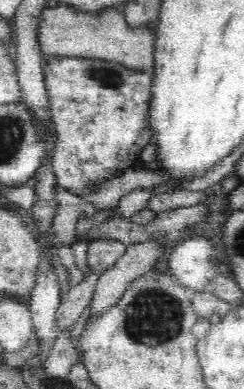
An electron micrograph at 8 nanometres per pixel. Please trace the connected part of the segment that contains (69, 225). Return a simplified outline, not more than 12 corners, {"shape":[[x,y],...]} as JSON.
{"shape":[[60,187],[55,243],[72,246],[75,224],[101,213],[93,203]]}

